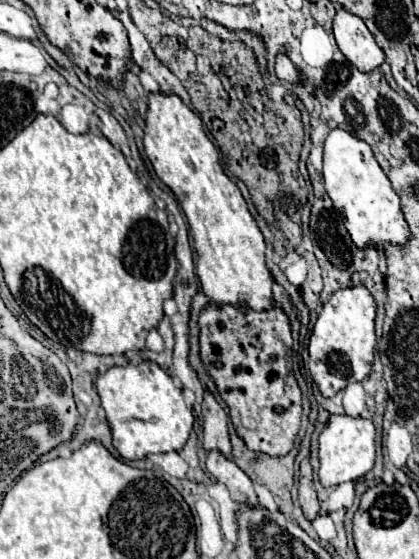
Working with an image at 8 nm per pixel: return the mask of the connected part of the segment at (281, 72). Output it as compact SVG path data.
M277 54L277 60L275 60L275 74L277 74L279 80L285 80L285 82L291 82L291 84L303 82L301 72L299 72L297 66L289 60L287 54Z

